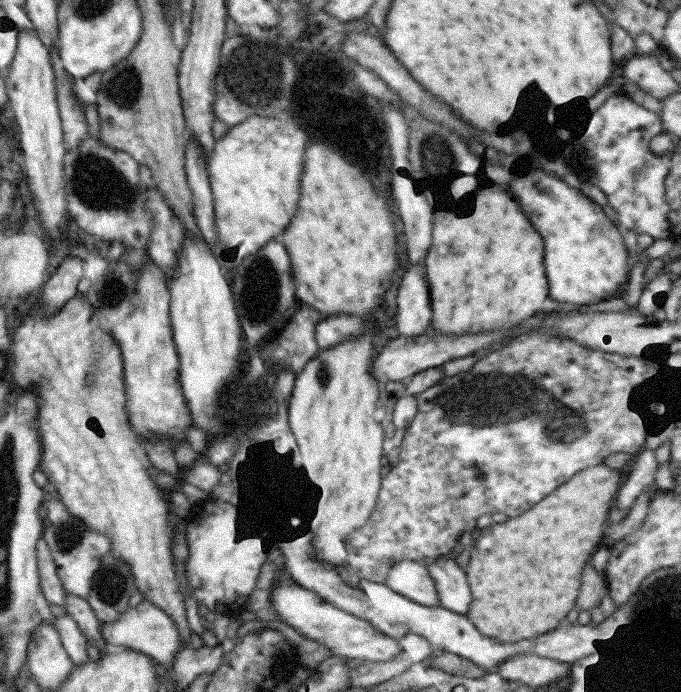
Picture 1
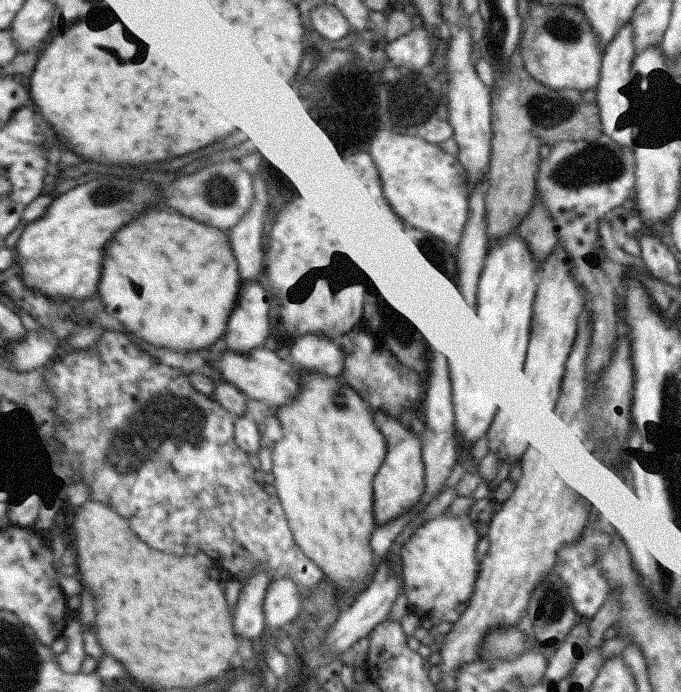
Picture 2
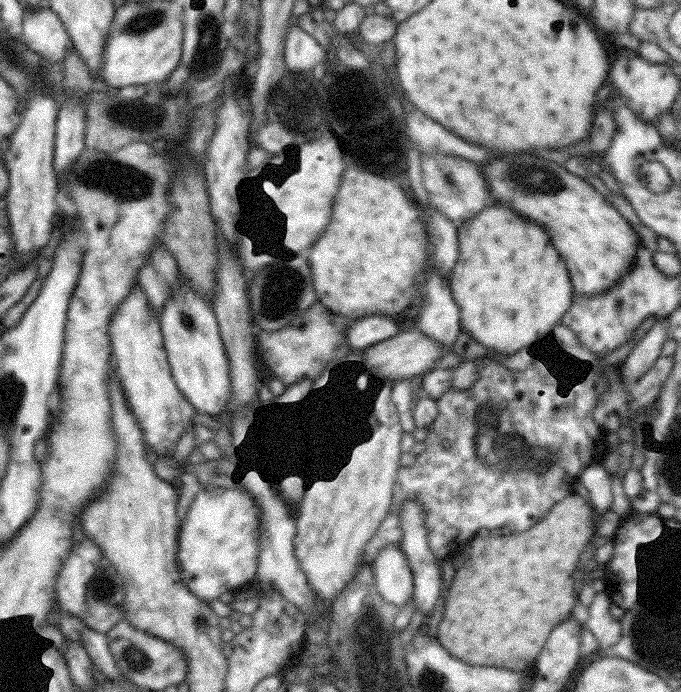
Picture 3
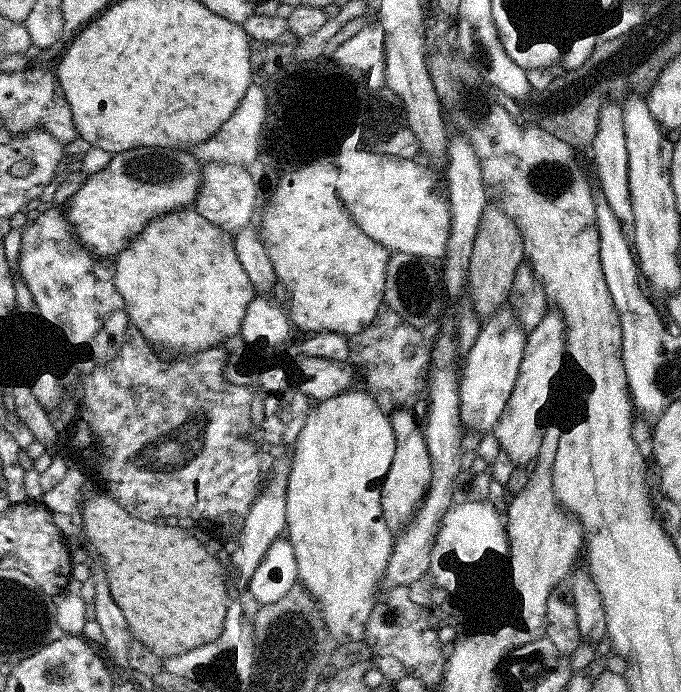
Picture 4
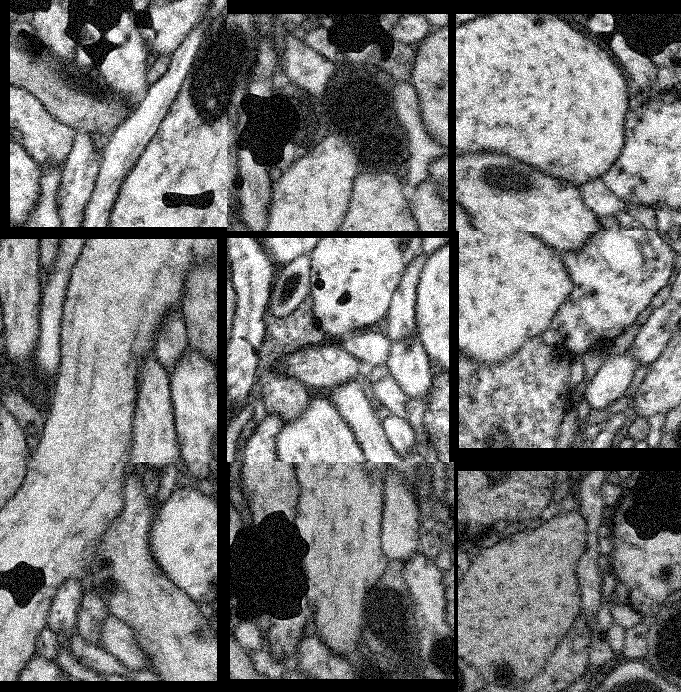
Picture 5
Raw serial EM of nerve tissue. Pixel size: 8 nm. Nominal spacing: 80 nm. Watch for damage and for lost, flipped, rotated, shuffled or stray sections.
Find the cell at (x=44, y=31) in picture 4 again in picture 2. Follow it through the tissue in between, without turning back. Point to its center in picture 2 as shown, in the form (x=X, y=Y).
(x=34, y=22)

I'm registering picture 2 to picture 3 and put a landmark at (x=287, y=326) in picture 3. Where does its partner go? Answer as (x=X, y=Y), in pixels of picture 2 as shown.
(x=388, y=353)

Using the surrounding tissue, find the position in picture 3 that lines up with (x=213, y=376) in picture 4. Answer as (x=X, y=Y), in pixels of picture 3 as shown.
(x=479, y=382)

